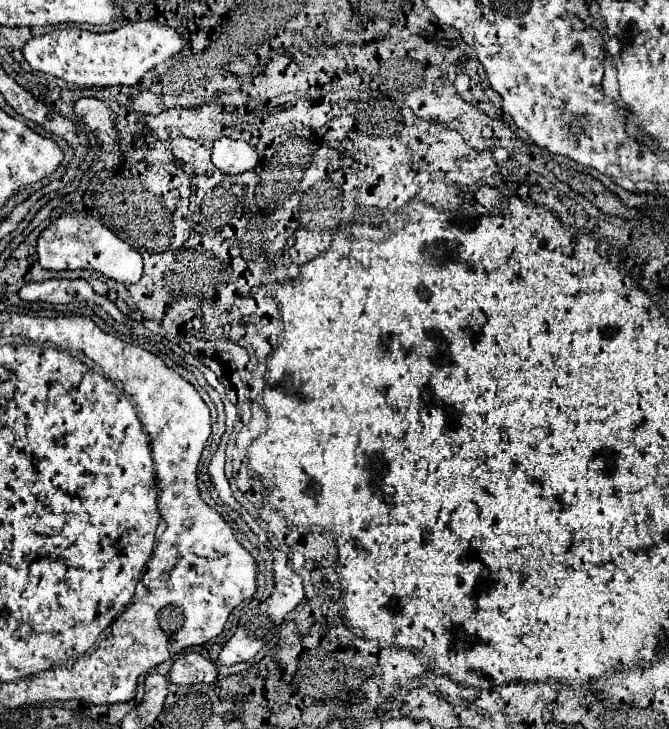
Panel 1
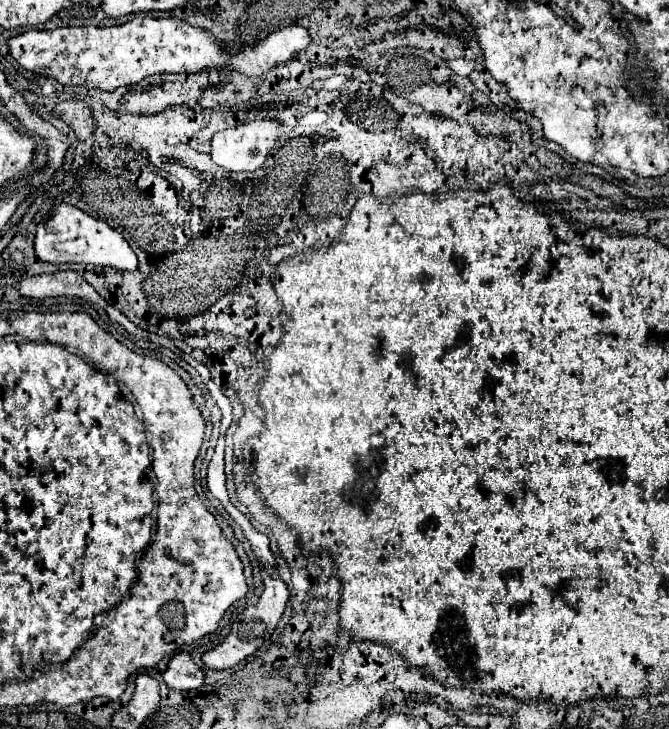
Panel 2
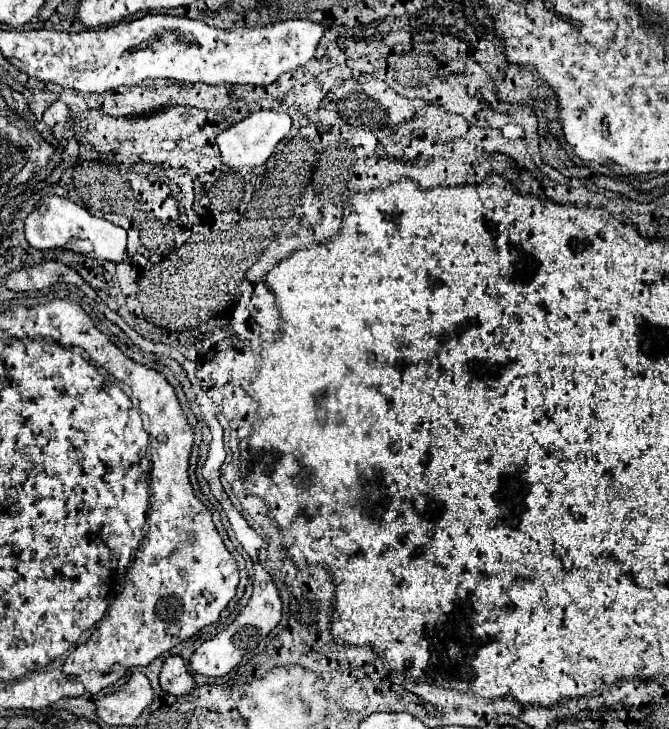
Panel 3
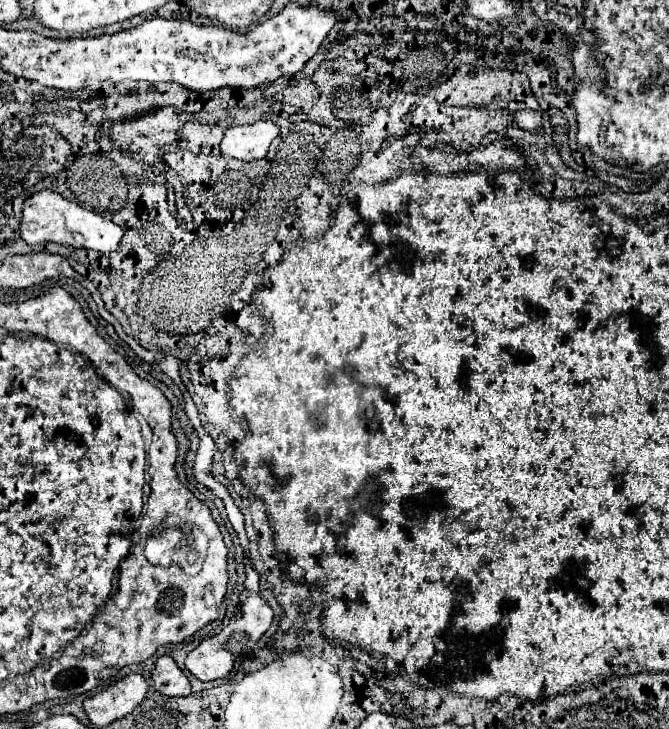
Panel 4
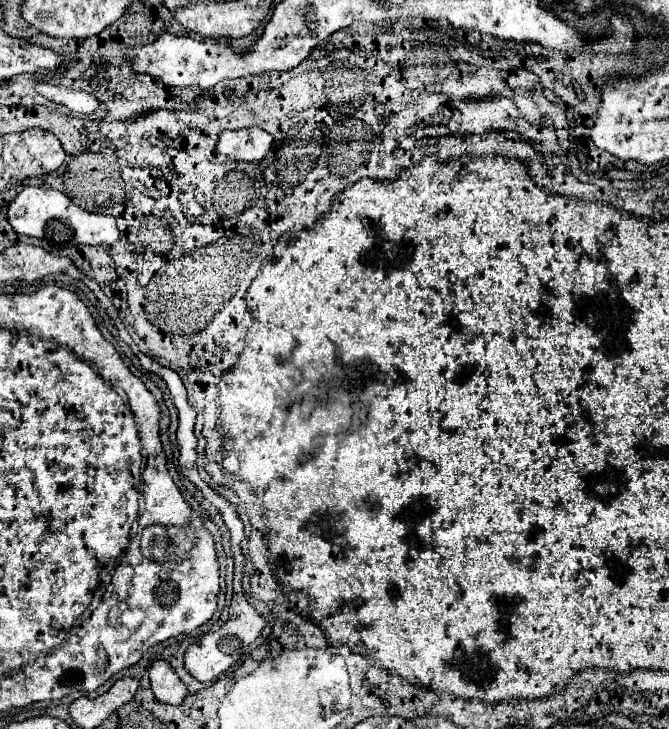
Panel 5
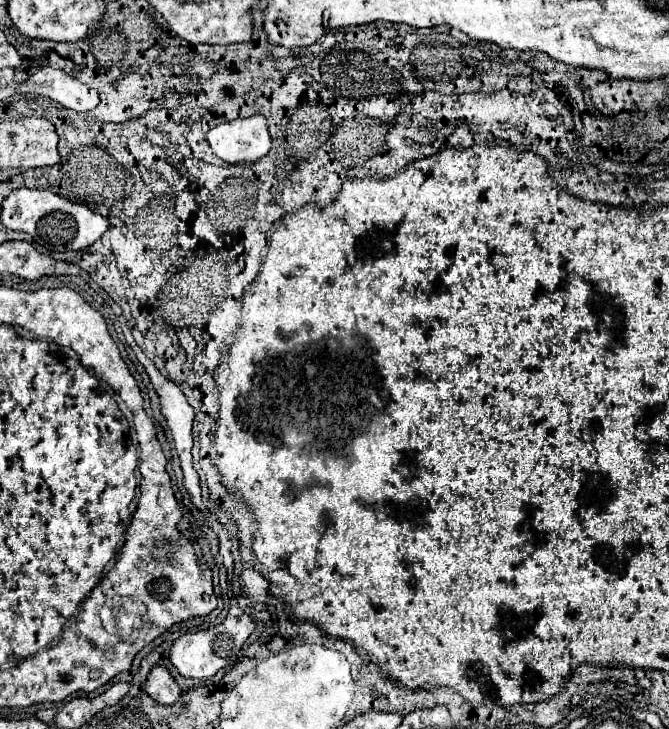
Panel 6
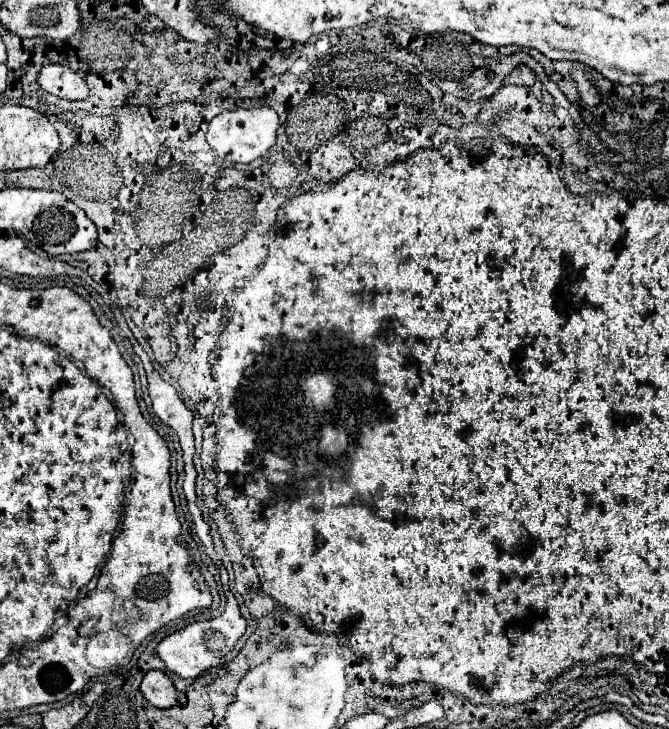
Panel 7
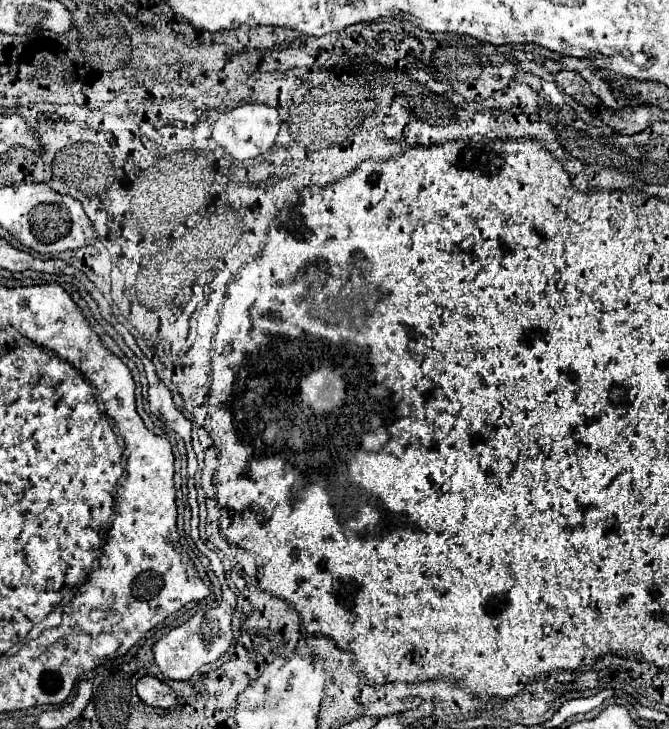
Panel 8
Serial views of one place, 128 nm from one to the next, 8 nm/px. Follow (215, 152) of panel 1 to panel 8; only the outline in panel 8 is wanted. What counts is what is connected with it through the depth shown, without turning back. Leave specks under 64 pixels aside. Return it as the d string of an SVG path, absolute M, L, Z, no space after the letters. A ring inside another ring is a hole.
M242 104L234 108L232 112L220 116L214 124L212 138L236 160L248 160L256 158L264 152L268 152L276 144L276 134L280 130L278 110L270 108L266 104Z

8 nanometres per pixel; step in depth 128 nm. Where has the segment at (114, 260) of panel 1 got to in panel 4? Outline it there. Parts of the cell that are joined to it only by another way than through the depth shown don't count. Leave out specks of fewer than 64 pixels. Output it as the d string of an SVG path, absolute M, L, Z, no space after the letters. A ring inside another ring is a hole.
M42 190L24 200L22 206L22 222L20 222L20 236L24 242L30 246L42 244L42 242L56 242L64 246L74 246L74 248L88 248L88 250L98 250L98 252L114 252L118 248L118 242L124 236L124 230L114 224L112 220L102 218L100 214L94 214L90 210L80 208L78 204L68 202L56 192Z

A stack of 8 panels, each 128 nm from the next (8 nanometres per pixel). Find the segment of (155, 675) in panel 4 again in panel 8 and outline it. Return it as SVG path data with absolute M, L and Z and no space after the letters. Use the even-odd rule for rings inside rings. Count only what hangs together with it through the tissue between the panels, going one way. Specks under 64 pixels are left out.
M154 676L140 678L136 684L136 692L142 702L146 702L148 706L154 706L154 708L168 710L168 708L176 706L176 702L178 702L174 690Z

